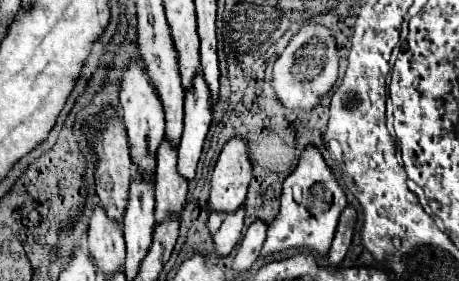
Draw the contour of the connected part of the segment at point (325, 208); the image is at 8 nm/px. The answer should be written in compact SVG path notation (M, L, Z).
M308 145L302 151L296 169L284 181L280 213L268 227L268 237L262 247L262 255L270 255L274 251L284 251L292 247L304 247L320 255L328 253L338 225L338 217L344 207L346 207L344 189L340 187L332 169L326 165L322 153L314 145Z

